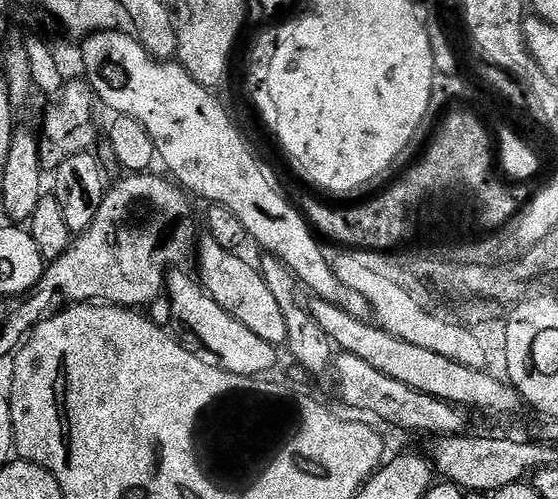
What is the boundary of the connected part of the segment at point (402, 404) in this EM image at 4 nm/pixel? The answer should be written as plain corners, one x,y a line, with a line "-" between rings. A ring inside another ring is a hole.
339,353
332,362
333,374
344,405
363,410
390,426
415,430
418,434
434,434
438,438
457,438
467,433
467,411
463,407
428,396
428,392
416,392
416,388
408,388
408,384
400,384
400,380
392,380
392,376
384,376
384,372
372,368
368,360
360,360
360,356

